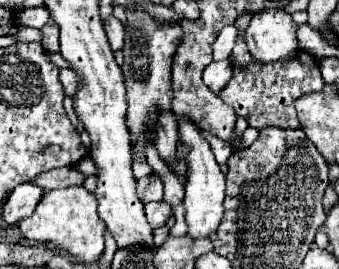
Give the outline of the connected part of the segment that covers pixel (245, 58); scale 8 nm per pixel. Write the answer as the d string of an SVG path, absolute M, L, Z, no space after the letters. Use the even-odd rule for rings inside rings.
M239 30L238 32L239 34L237 36L235 47L231 54L231 63L233 68L247 68L252 57L249 52L247 52L247 46L243 40L244 31Z

